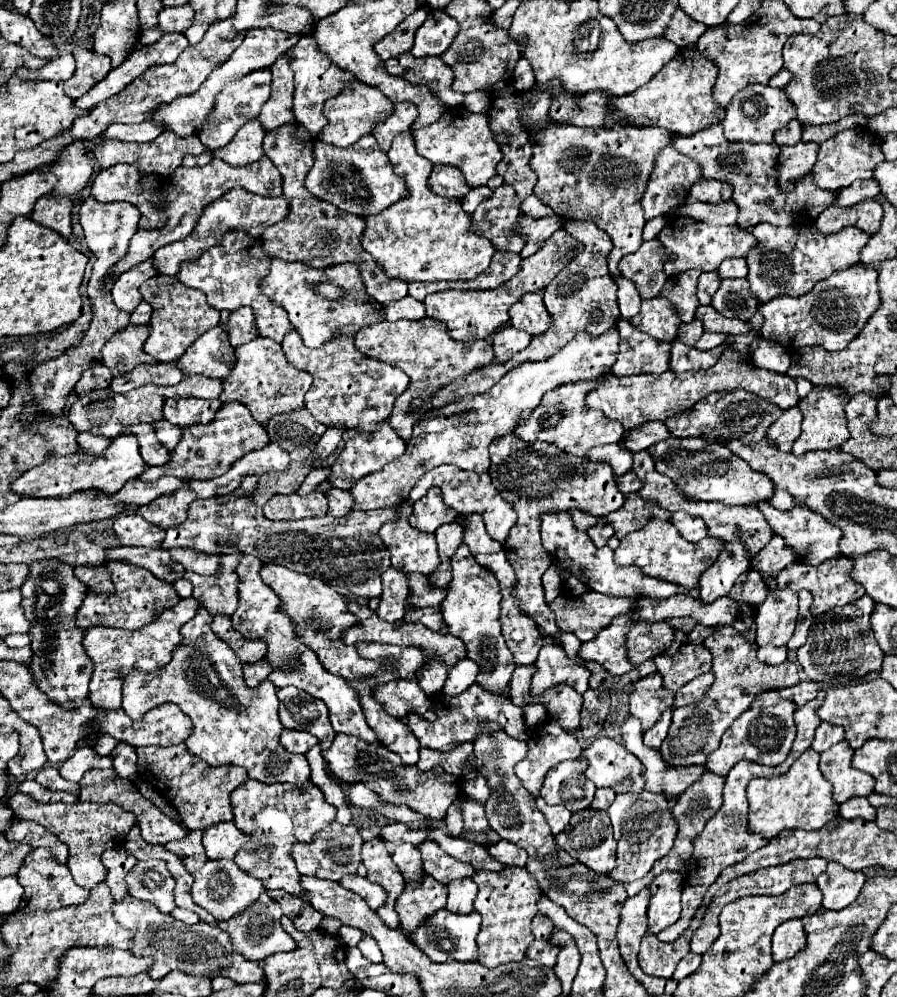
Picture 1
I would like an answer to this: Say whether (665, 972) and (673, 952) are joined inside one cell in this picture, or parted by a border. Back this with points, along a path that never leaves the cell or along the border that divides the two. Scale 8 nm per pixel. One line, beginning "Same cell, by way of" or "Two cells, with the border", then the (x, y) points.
Same cell, by way of (670, 962)

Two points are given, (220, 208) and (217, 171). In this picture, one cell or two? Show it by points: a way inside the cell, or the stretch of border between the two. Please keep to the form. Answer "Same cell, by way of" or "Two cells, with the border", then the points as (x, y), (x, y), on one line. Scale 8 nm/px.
Two cells, with the border (177, 241), (184, 239), (192, 233), (203, 209), (209, 203), (212, 203), (232, 188), (240, 187), (263, 197), (274, 198)

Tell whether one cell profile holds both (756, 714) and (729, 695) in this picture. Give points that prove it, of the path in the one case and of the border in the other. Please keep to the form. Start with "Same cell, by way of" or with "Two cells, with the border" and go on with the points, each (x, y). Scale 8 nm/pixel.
Two cells, with the border (705, 766), (707, 757), (719, 747), (723, 733), (739, 715), (743, 714), (743, 711), (746, 711), (753, 704), (757, 695), (771, 689), (779, 690)

